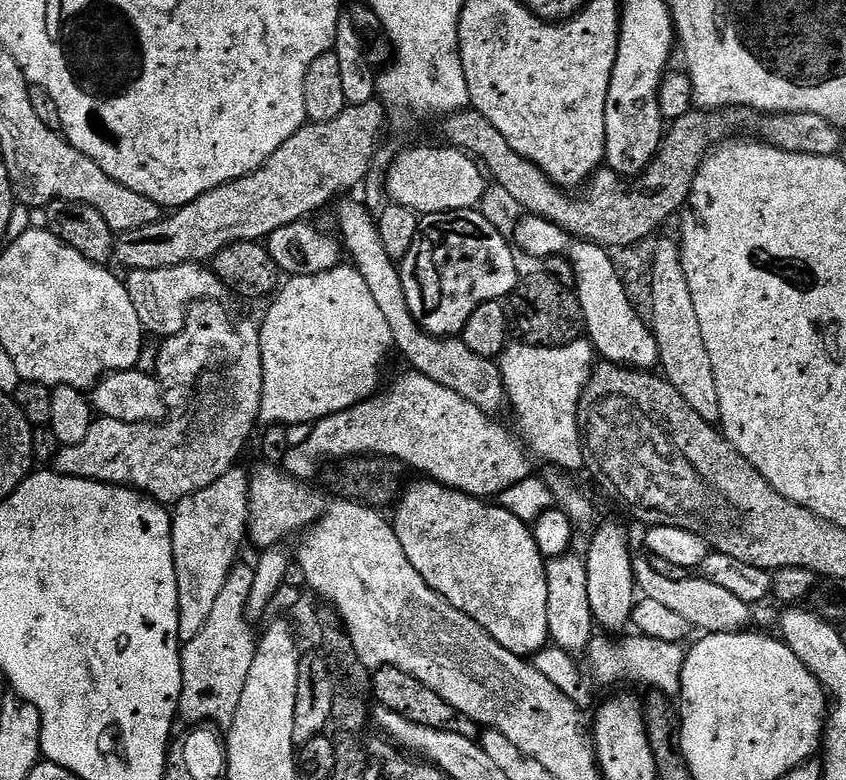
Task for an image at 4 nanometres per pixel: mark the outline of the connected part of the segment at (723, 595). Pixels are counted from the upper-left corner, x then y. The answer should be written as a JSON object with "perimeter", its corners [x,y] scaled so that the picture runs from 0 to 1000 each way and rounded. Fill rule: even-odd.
{"perimeter":[[[748,717],[749,741],[755,763],[786,776],[811,796],[819,806],[832,813],[843,810],[877,810],[885,804],[889,795],[890,776],[877,772],[877,767],[863,762],[855,751],[833,744],[831,737],[818,736],[811,741],[783,741],[778,731],[773,731],[770,717]]]}

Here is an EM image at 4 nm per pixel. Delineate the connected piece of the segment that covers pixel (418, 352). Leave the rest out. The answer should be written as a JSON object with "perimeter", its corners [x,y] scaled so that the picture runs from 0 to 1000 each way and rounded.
{"perimeter":[[[407,254],[401,258],[402,268],[397,277],[402,281],[401,306],[405,322],[415,337],[428,351],[433,368],[442,381],[442,387],[456,403],[456,413],[461,417],[463,438],[469,453],[478,455],[481,471],[489,477],[504,479],[504,485],[513,485],[518,495],[527,495],[527,500],[537,500],[537,505],[546,505],[551,515],[560,515],[571,528],[591,531],[598,523],[596,486],[586,462],[570,459],[570,454],[560,454],[556,444],[551,444],[544,433],[521,433],[509,431],[504,423],[492,417],[492,410],[480,392],[480,377],[475,372],[475,356],[469,335],[456,326],[456,315],[452,315],[452,305],[447,300],[446,278],[440,277],[421,256]]]}

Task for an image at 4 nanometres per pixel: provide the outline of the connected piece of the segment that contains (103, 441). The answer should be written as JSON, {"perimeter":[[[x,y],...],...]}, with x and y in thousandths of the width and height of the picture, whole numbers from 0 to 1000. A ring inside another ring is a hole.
{"perimeter":[[[236,385],[221,401],[217,422],[197,432],[189,446],[189,463],[183,481],[194,494],[200,529],[188,541],[155,544],[138,538],[115,537],[106,556],[92,572],[72,573],[65,604],[76,610],[115,615],[122,621],[141,621],[178,636],[195,649],[207,649],[215,638],[225,638],[234,628],[243,628],[258,613],[280,599],[293,563],[304,553],[310,521],[310,438],[304,412],[292,410],[273,400],[260,385]]]}

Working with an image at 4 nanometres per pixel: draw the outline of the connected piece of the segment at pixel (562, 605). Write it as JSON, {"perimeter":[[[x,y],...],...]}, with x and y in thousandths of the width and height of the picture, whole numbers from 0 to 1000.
{"perimeter":[[[670,710],[649,717],[645,723],[645,749],[648,772],[645,792],[648,814],[658,831],[677,838],[686,838],[694,832],[707,801],[697,782],[697,756],[695,755],[695,726],[680,710]]]}

